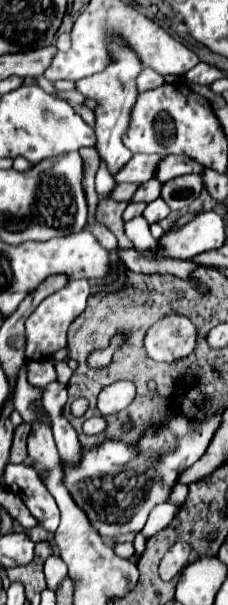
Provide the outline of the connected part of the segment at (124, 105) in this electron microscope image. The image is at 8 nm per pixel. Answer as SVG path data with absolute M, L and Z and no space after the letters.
M109 36L107 38L107 46L113 48L111 52L111 62L109 66L103 70L103 72L97 72L89 78L83 78L77 82L77 90L83 92L87 98L95 100L97 102L97 116L95 116L95 136L97 136L97 152L99 152L99 158L101 162L107 164L109 172L115 176L129 160L131 160L131 150L123 144L123 134L127 132L129 128L129 118L131 118L131 108L135 106L137 102L137 96L139 96L139 90L137 90L137 76L141 74L143 66L141 66L141 60L139 56L135 54L133 48L125 46L123 38L119 36Z

